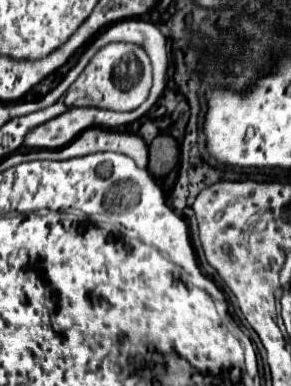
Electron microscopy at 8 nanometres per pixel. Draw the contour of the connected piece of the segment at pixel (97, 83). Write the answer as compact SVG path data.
M109 43L93 55L73 87L77 91L77 103L73 105L77 107L101 107L115 111L137 109L151 89L151 61L145 49L137 43Z

